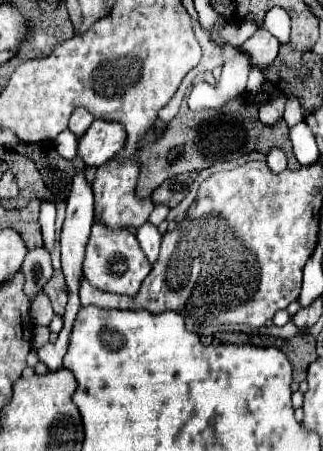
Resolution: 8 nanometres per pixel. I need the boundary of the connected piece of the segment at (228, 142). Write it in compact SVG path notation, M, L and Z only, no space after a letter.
M244 94L234 100L228 100L224 106L226 108L220 110L194 110L194 112L186 112L186 116L182 114L182 120L178 122L180 126L174 120L166 128L168 134L152 142L148 148L136 152L136 160L140 164L140 176L136 184L138 198L150 198L156 186L162 184L166 178L174 178L176 174L184 174L192 170L204 170L218 162L228 162L238 156L250 154L254 150L260 154L268 154L272 148L278 148L286 154L290 170L300 168L292 152L292 144L288 136L290 128L286 126L286 122L280 120L278 124L268 126L258 120L258 108L262 106L260 100Z

